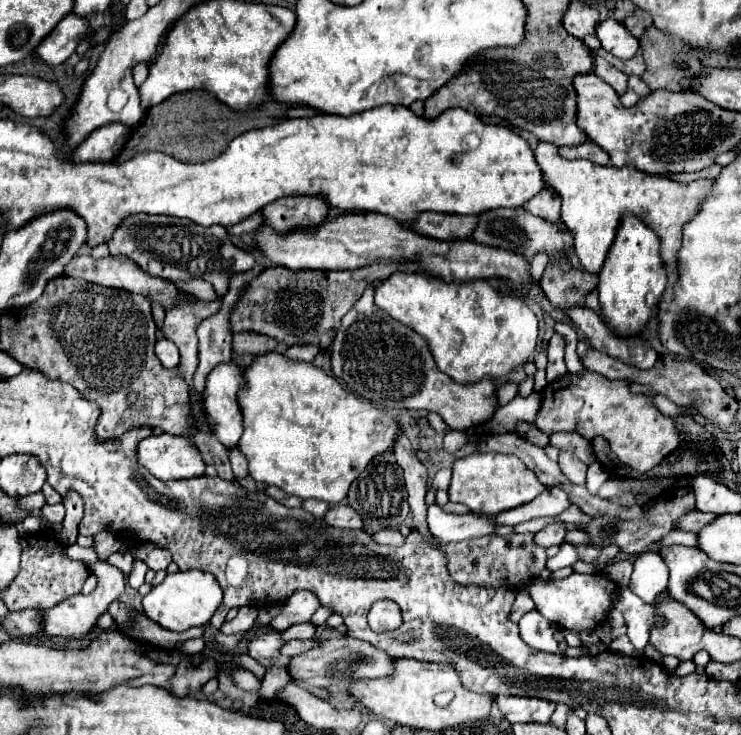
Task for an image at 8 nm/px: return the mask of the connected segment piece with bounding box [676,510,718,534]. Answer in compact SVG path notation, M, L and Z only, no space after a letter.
M692 510L692 512L688 512L686 516L682 516L682 518L676 522L676 528L698 534L704 526L708 526L708 522L714 522L714 518L718 518L718 516L716 516L716 514L708 514L708 512Z

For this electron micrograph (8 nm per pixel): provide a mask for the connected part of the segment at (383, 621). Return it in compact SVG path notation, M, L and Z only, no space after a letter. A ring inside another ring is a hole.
M378 600L368 614L368 624L376 632L392 632L400 626L400 608L390 600Z

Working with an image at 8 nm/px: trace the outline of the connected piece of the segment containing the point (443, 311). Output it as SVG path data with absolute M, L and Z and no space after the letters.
M396 272L376 288L374 302L394 320L420 334L428 342L428 348L438 368L458 384L476 384L484 378L506 380L510 372L514 372L518 366L524 366L536 354L538 320L534 312L520 298L514 296L500 298L486 280L474 280L466 284L446 284L436 278L424 278L420 272L410 274Z

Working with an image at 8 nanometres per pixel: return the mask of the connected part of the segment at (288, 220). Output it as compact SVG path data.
M288 196L262 208L264 224L270 224L278 232L292 228L306 228L322 224L328 216L328 202L324 196Z

